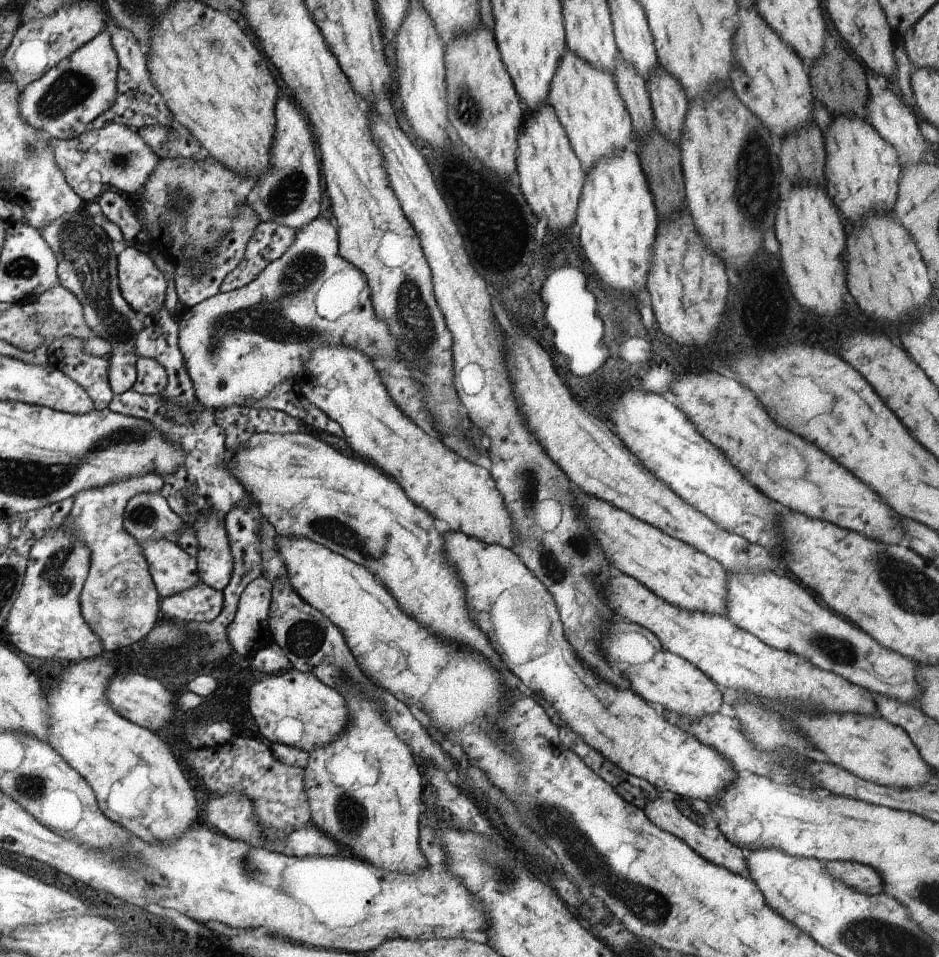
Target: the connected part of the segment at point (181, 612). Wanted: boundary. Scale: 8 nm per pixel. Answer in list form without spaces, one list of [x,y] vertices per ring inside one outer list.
[[[198,582],[187,591],[161,599],[160,617],[178,626],[190,621],[208,623],[220,614],[222,607],[222,591]]]

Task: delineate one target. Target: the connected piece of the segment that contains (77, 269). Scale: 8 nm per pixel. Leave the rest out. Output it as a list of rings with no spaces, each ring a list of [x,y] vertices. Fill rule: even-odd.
[[[88,212],[68,213],[59,220],[52,221],[50,225],[41,228],[42,236],[48,246],[59,258],[60,284],[71,290],[76,298],[83,303],[83,318],[101,339],[111,343],[112,350],[108,356],[109,383],[115,395],[126,393],[132,389],[138,380],[138,355],[135,353],[135,338],[143,330],[141,315],[137,314],[132,306],[126,302],[119,286],[118,255],[112,247],[113,240],[100,225],[96,225]]]

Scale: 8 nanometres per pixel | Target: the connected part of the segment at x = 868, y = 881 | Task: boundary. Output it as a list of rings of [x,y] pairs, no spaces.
[[[828,862],[828,872],[834,878],[840,878],[846,886],[864,894],[878,894],[882,890],[882,882],[878,874],[864,864],[854,864],[854,862]]]

